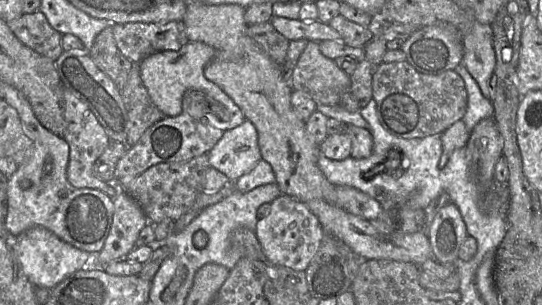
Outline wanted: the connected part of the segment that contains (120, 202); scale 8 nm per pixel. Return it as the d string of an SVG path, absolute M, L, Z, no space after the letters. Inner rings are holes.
M126 191L113 198L114 214L109 234L102 249L92 253L84 269L104 269L110 263L125 259L136 247L140 231L149 223L141 206Z

